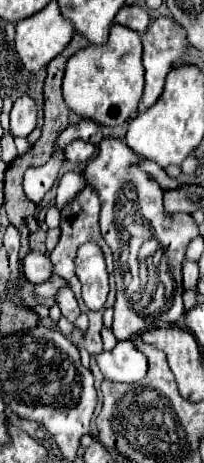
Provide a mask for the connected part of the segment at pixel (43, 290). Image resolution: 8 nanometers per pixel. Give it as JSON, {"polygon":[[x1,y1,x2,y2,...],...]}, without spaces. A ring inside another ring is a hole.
{"polygon":[[51,275,45,283,33,285,33,293,35,293,37,297,43,297,43,299,53,299,55,293,59,291,59,285,67,285,67,281,63,281,63,279,57,277,57,275]]}

